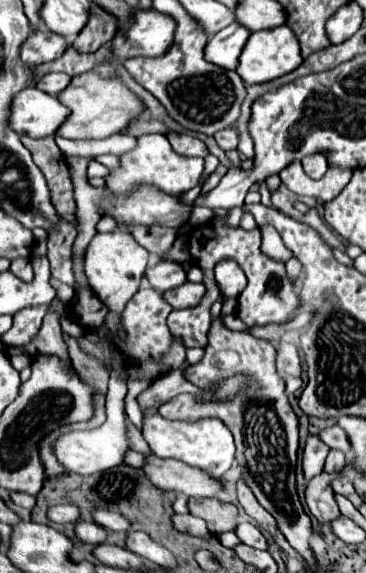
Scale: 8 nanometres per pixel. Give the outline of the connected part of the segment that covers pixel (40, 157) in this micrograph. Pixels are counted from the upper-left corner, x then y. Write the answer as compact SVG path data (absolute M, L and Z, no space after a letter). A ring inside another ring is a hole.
M21 137L21 143L31 151L35 165L47 179L47 187L51 191L51 201L57 213L77 227L77 207L73 199L73 179L65 155L57 147L53 137Z

